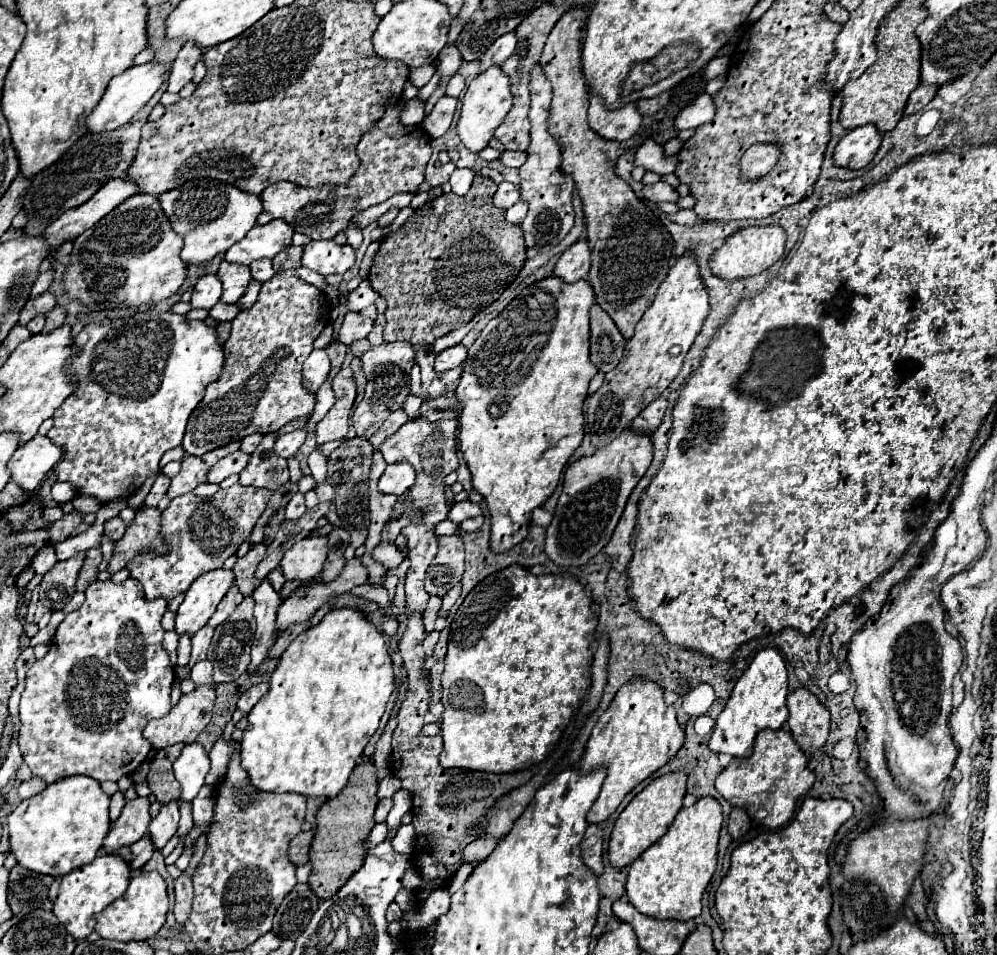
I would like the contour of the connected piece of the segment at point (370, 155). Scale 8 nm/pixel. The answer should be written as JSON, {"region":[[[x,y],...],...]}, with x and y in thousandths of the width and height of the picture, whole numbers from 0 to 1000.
{"region":[[[401,106],[379,125],[373,137],[365,139],[359,150],[361,175],[347,194],[315,196],[305,198],[289,190],[275,192],[267,196],[261,204],[265,221],[259,227],[259,234],[271,234],[275,229],[285,229],[295,238],[295,242],[311,246],[313,250],[335,250],[337,244],[345,242],[353,229],[363,219],[385,213],[397,202],[417,202],[425,190],[425,177],[433,162],[433,143],[425,137],[423,131],[403,131],[401,116],[407,106]]]}

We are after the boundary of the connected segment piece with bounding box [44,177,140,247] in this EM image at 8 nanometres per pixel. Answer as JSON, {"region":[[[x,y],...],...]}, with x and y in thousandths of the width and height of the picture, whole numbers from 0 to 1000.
{"region":[[[128,185],[112,187],[88,213],[60,225],[60,229],[56,229],[44,242],[44,248],[48,248],[48,254],[52,259],[60,257],[66,250],[74,250],[84,240],[90,240],[104,225],[108,225],[112,219],[116,219],[120,213],[124,213],[128,206],[132,206],[136,202],[140,202],[140,200],[132,187],[128,187]]]}

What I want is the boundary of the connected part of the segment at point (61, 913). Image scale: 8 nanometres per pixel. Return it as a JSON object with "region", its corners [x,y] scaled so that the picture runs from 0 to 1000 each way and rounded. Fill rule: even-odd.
{"region":[[[98,895],[92,904],[62,918],[62,927],[56,939],[56,960],[74,983],[86,983],[96,969],[94,958],[108,950],[114,941],[124,937],[130,925],[130,908],[122,897]]]}

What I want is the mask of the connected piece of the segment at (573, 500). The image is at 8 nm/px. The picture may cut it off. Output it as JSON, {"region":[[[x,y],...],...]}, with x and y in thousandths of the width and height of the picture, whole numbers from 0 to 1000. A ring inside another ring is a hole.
{"region":[[[624,451],[610,468],[592,481],[580,481],[566,495],[566,514],[560,523],[552,552],[548,554],[548,581],[564,594],[580,594],[600,581],[612,566],[634,512],[646,499],[654,483],[654,462]]]}

